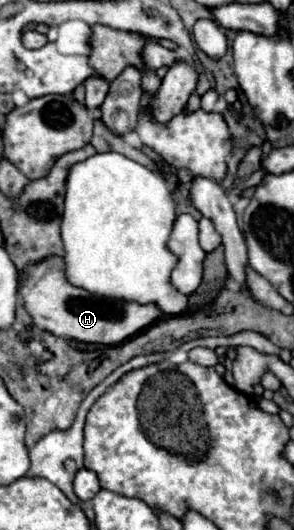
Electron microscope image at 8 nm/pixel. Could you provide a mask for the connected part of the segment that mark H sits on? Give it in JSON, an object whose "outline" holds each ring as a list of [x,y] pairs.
{"outline":[[[47,256],[35,264],[29,264],[19,276],[21,276],[19,296],[33,324],[41,330],[47,330],[67,340],[115,346],[135,336],[135,332],[141,332],[145,326],[153,324],[157,318],[163,316],[159,308],[155,308],[155,304],[141,306],[125,300],[99,298],[83,288],[75,288],[67,284],[67,278],[63,276],[61,256]]]}

